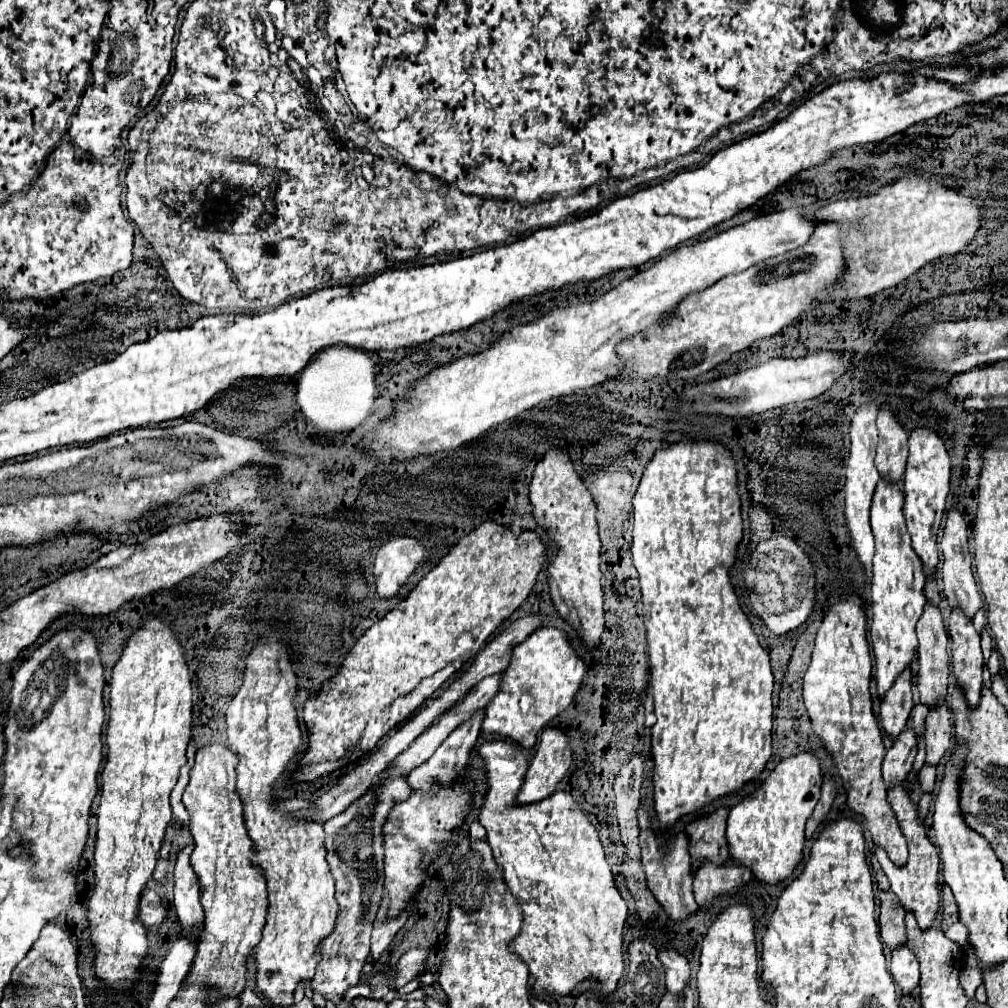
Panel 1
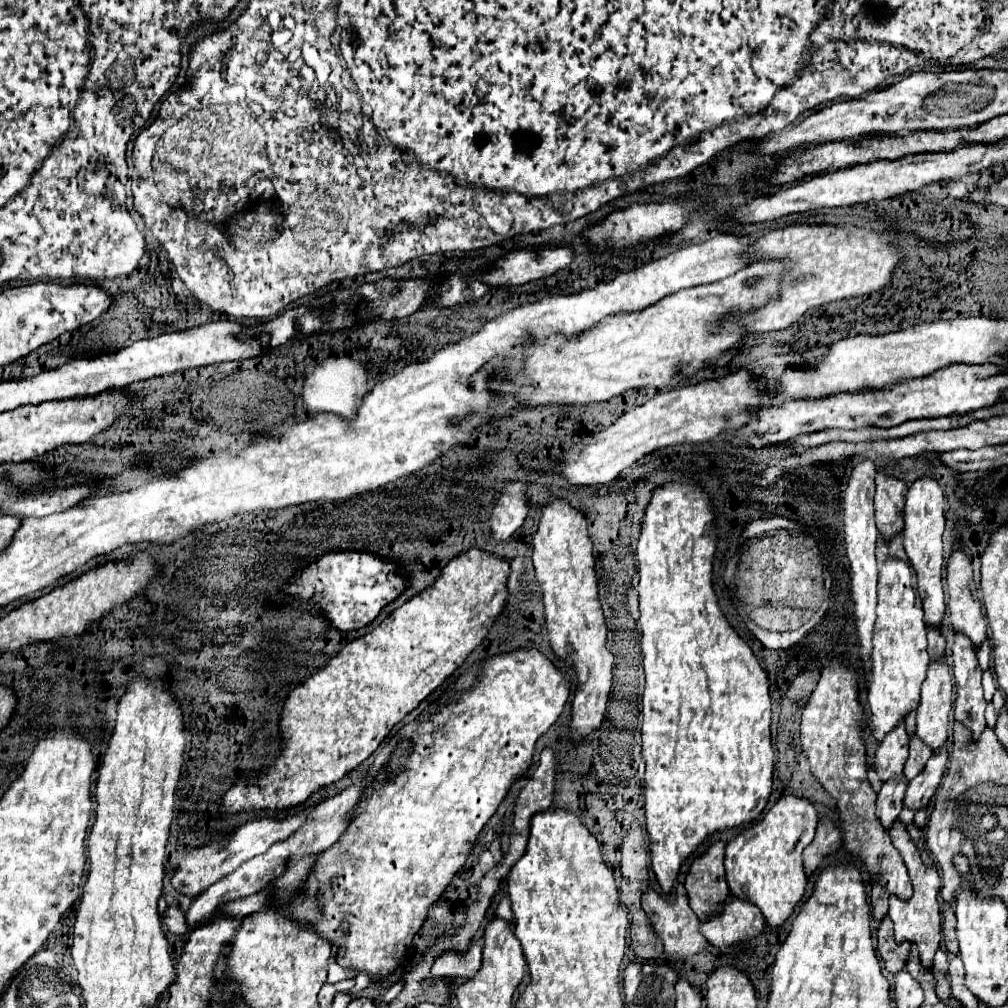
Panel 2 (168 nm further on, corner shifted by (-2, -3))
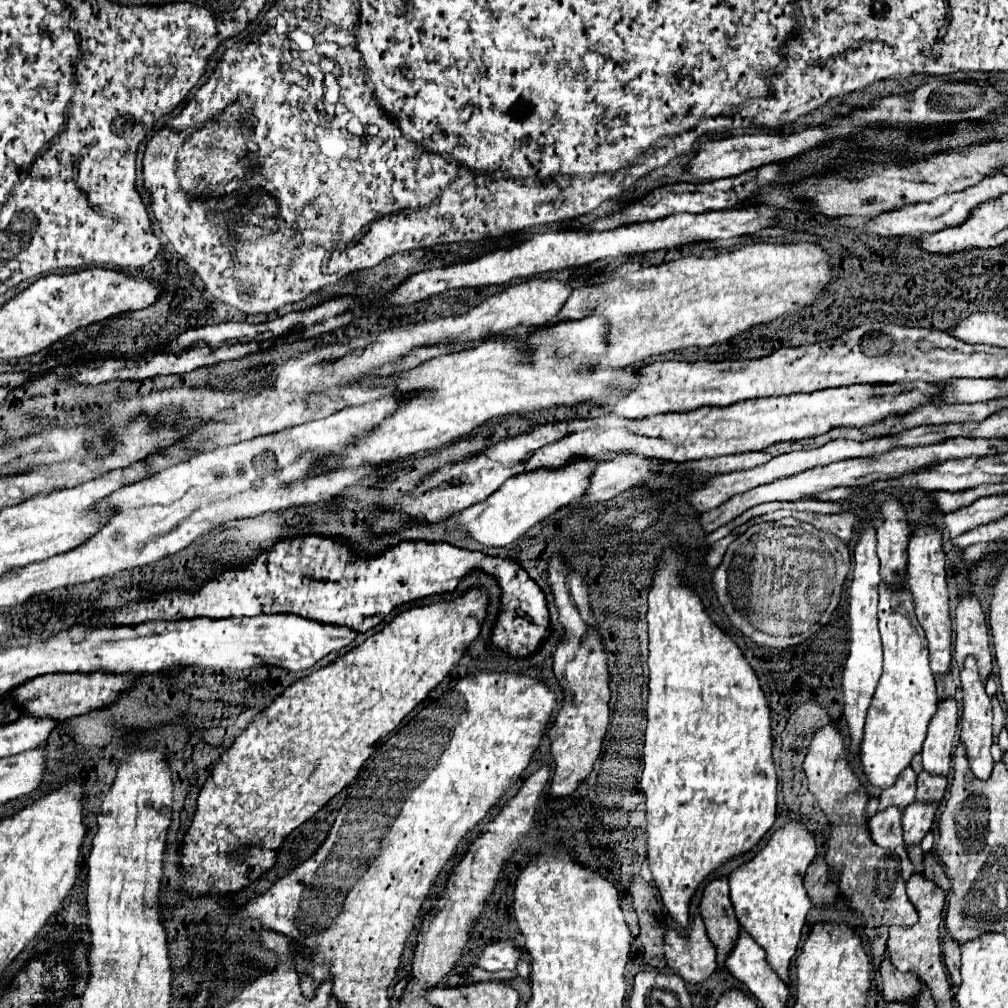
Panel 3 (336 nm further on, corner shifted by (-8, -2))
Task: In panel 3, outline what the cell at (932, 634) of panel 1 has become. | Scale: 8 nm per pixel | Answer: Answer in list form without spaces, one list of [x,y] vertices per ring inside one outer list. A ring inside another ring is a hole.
[[[956,700],[940,702],[936,716],[930,722],[922,750],[922,764],[928,774],[948,776],[952,762],[952,746],[956,742],[956,726],[958,726]]]

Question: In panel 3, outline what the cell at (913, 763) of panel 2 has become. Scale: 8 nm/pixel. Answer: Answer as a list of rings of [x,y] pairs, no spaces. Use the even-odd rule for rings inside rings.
[[[922,772],[918,776],[918,790],[916,790],[916,800],[922,804],[930,802],[942,802],[946,794],[946,778],[944,776],[930,776]]]

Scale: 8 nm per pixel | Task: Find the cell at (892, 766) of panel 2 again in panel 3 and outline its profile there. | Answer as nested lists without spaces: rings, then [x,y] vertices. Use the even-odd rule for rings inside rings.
[[[906,768],[906,772],[896,780],[894,788],[886,788],[886,792],[882,792],[878,810],[886,810],[888,806],[904,810],[914,802],[914,794],[916,794],[916,774],[912,768]]]

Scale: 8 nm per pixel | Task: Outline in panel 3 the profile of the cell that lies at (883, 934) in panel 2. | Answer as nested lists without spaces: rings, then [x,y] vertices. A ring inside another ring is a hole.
[[[884,958],[882,968],[880,968],[880,980],[882,980],[882,992],[886,1002],[908,1002],[914,1004],[916,996],[922,992],[922,986],[918,978],[908,974],[898,972],[890,960]]]

